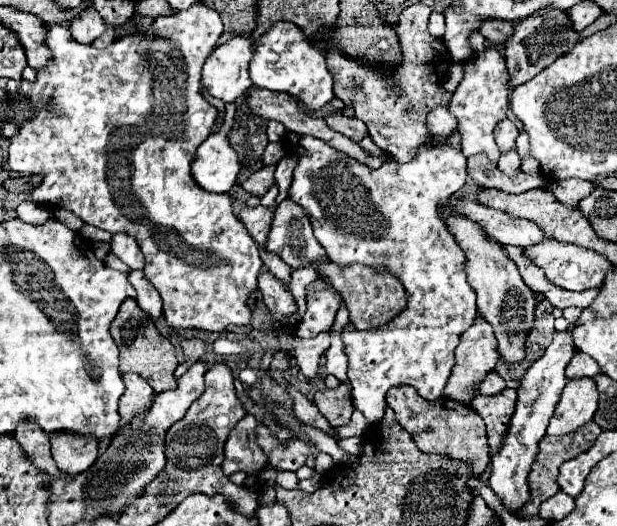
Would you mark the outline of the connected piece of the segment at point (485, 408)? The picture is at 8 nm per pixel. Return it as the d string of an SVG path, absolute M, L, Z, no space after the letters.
M505 388L495 396L479 396L473 400L473 410L483 418L487 426L487 438L491 454L501 448L501 440L509 428L509 420L515 412L517 394L513 388Z

